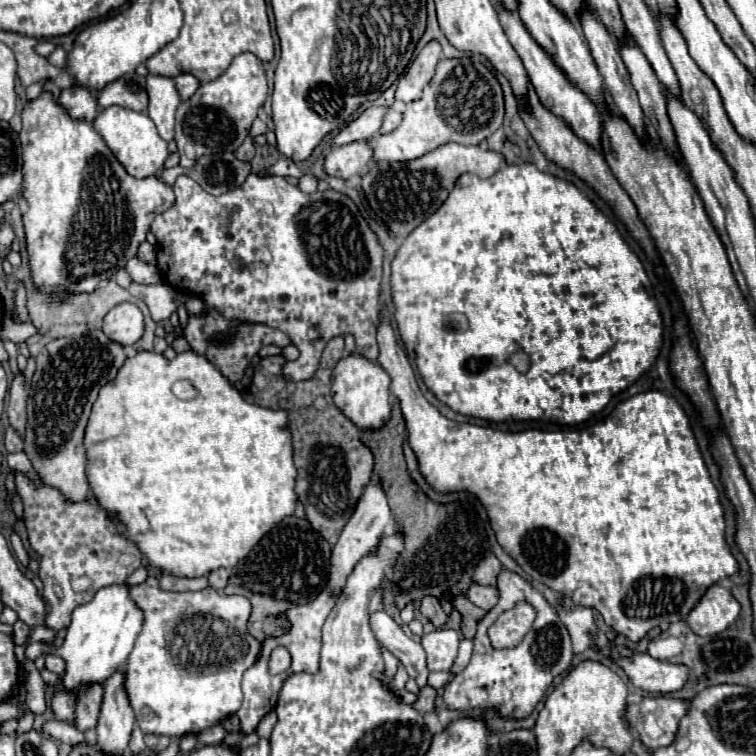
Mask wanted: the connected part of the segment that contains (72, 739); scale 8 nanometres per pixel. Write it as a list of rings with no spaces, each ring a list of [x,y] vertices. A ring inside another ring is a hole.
[[[47,721],[47,723],[43,725],[43,731],[49,733],[49,735],[53,735],[53,739],[65,741],[65,743],[69,743],[69,745],[75,745],[75,743],[79,743],[79,741],[81,741],[81,743],[85,741],[77,727],[67,725],[67,723],[63,723],[63,721]]]

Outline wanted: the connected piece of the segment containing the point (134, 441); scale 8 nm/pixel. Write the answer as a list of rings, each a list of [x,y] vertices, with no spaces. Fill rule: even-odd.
[[[139,351],[135,357],[127,359],[127,363],[119,369],[119,375],[115,377],[115,381],[107,383],[107,387],[99,391],[99,397],[93,403],[89,425],[85,429],[85,447],[87,447],[87,459],[89,459],[87,475],[91,479],[91,491],[95,499],[99,499],[99,503],[103,503],[107,511],[115,511],[115,515],[119,515],[119,519],[127,525],[127,537],[139,545],[149,565],[159,567],[173,575],[201,577],[201,575],[209,575],[219,567],[235,567],[241,559],[245,559],[251,553],[251,549],[261,541],[261,537],[267,531],[279,525],[285,517],[293,515],[297,505],[297,493],[295,493],[297,469],[293,465],[293,437],[289,431],[287,411],[283,409],[275,411],[275,409],[247,403],[243,395],[235,389],[235,385],[211,361],[207,361],[201,355],[195,355],[193,351],[185,351],[177,355],[173,361],[151,351]],[[181,379],[189,379],[197,387],[199,395],[193,401],[181,401],[173,395],[171,385]]]

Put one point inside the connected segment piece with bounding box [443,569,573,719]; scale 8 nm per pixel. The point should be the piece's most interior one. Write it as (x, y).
(514, 680)

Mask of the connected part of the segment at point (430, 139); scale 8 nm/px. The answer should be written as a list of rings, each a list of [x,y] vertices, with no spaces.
[[[471,57],[441,59],[433,79],[423,89],[423,97],[407,103],[401,125],[387,135],[369,139],[369,143],[375,151],[375,161],[411,161],[449,141],[477,145],[503,125],[503,117],[503,91],[489,67]]]

